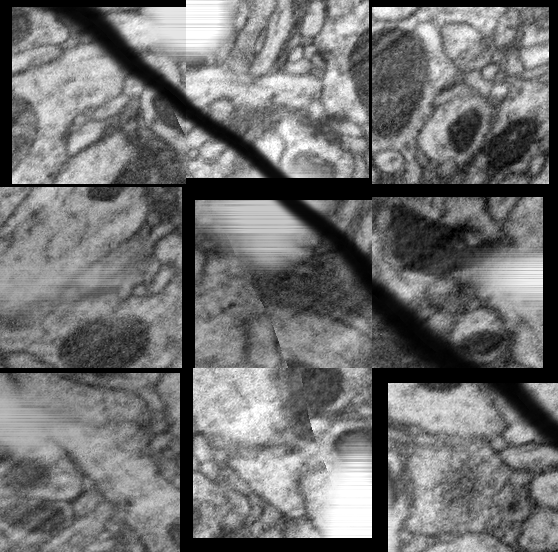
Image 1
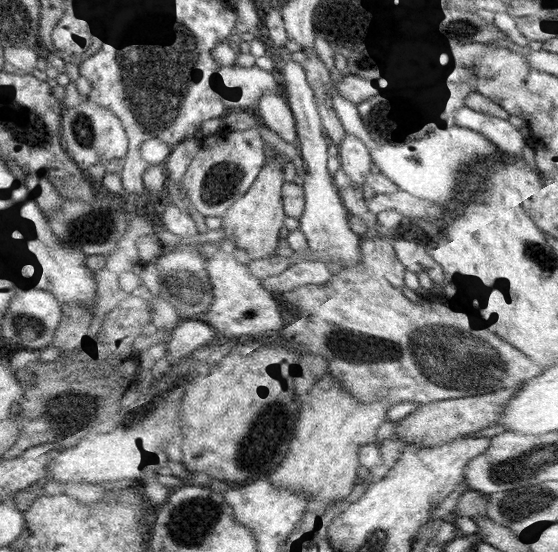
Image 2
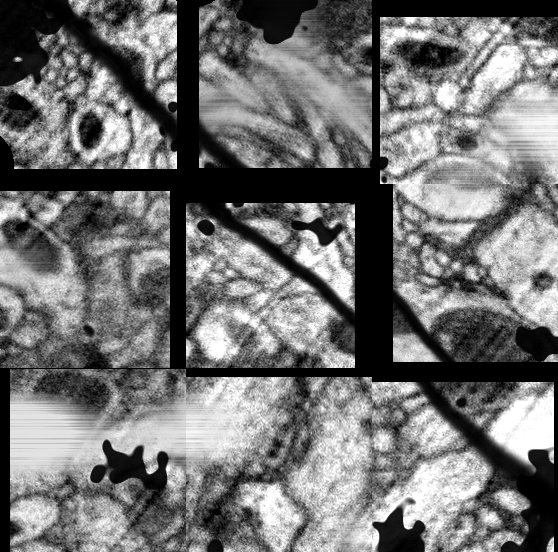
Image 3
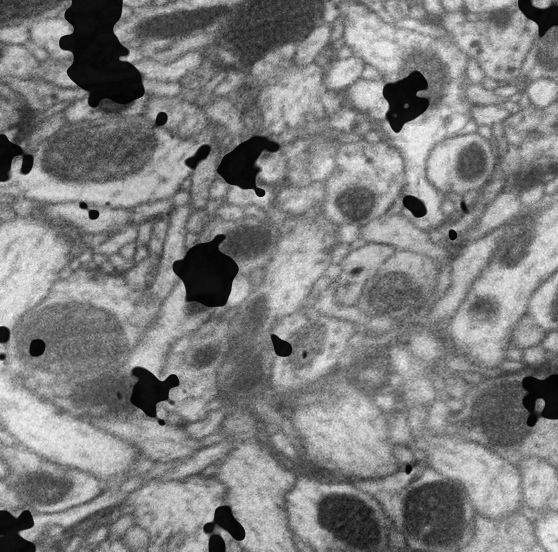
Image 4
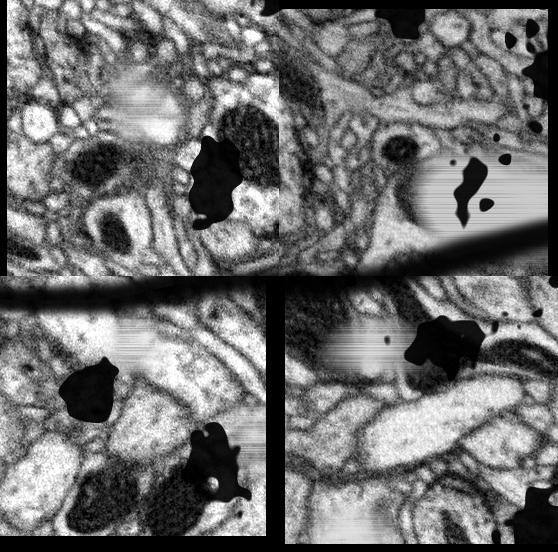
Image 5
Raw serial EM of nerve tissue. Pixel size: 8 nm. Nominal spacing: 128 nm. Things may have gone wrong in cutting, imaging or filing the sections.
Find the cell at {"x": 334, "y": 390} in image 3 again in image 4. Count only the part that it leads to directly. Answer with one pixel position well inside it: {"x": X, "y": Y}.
{"x": 257, "y": 479}

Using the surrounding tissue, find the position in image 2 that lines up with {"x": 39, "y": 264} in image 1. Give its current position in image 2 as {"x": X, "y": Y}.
{"x": 515, "y": 286}

